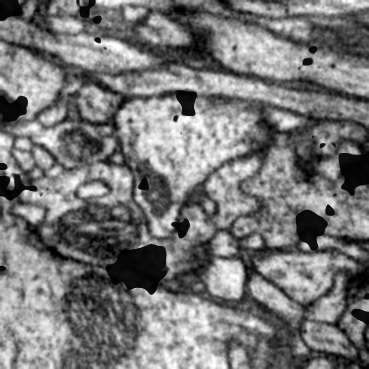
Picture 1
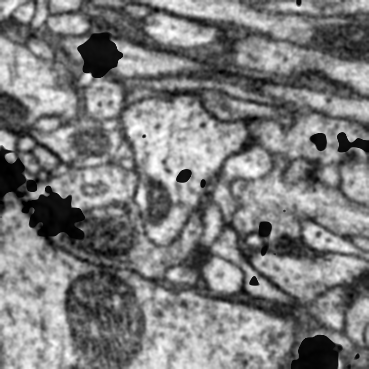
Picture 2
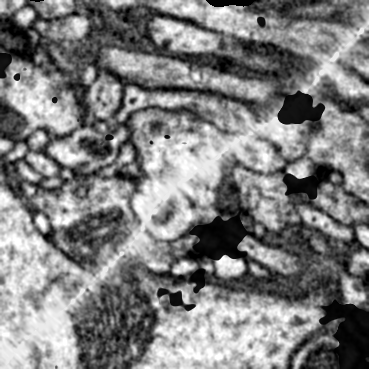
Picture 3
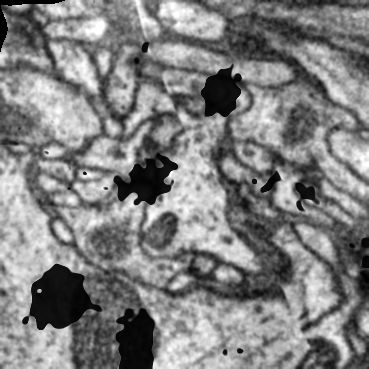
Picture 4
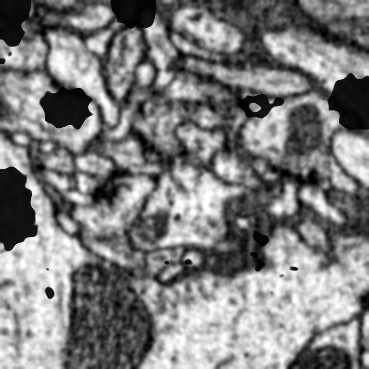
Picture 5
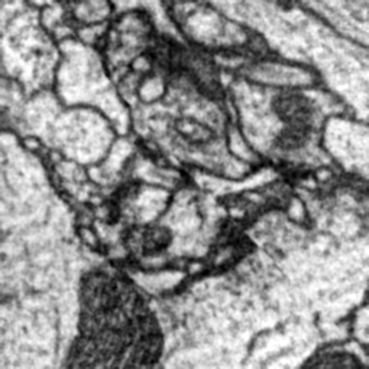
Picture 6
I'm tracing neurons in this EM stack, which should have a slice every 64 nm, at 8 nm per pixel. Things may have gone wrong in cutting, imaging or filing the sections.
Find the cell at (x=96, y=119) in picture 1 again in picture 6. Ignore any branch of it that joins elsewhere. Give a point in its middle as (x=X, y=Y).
(x=126, y=39)

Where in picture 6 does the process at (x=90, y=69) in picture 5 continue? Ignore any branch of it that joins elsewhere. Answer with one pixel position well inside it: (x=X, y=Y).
(x=82, y=80)

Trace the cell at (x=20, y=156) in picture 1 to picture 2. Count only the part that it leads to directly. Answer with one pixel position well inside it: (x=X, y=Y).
(x=28, y=160)

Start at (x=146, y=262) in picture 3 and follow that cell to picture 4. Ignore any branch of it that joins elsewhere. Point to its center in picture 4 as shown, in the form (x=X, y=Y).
(x=108, y=235)

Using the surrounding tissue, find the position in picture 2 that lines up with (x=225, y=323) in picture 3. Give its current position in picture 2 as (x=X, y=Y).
(x=219, y=329)

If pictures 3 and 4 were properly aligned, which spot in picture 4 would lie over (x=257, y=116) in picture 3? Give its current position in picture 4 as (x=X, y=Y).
(x=255, y=97)

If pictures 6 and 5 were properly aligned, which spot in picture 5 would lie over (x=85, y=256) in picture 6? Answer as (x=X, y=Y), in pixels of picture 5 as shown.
(x=78, y=249)

